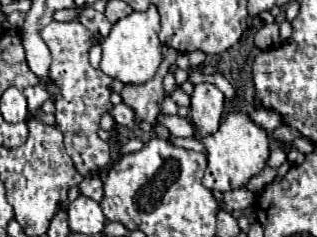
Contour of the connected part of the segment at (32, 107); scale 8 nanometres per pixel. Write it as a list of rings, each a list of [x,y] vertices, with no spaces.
[[[39,85],[25,87],[25,89],[23,89],[23,93],[25,93],[27,101],[29,101],[29,113],[31,113],[31,115],[33,115],[33,113],[37,113],[37,111],[41,109],[41,105],[49,99],[49,93],[47,93],[43,87],[39,87]]]

